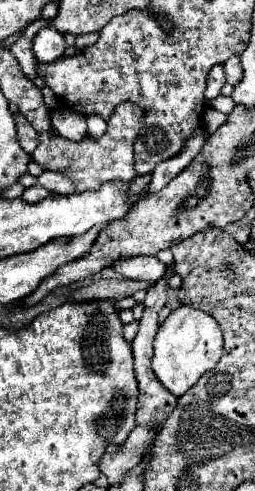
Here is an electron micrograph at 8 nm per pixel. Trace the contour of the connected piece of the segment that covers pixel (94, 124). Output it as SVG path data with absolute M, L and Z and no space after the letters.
M89 116L87 118L87 124L89 124L89 132L93 132L95 138L101 138L105 134L105 120L101 116Z

